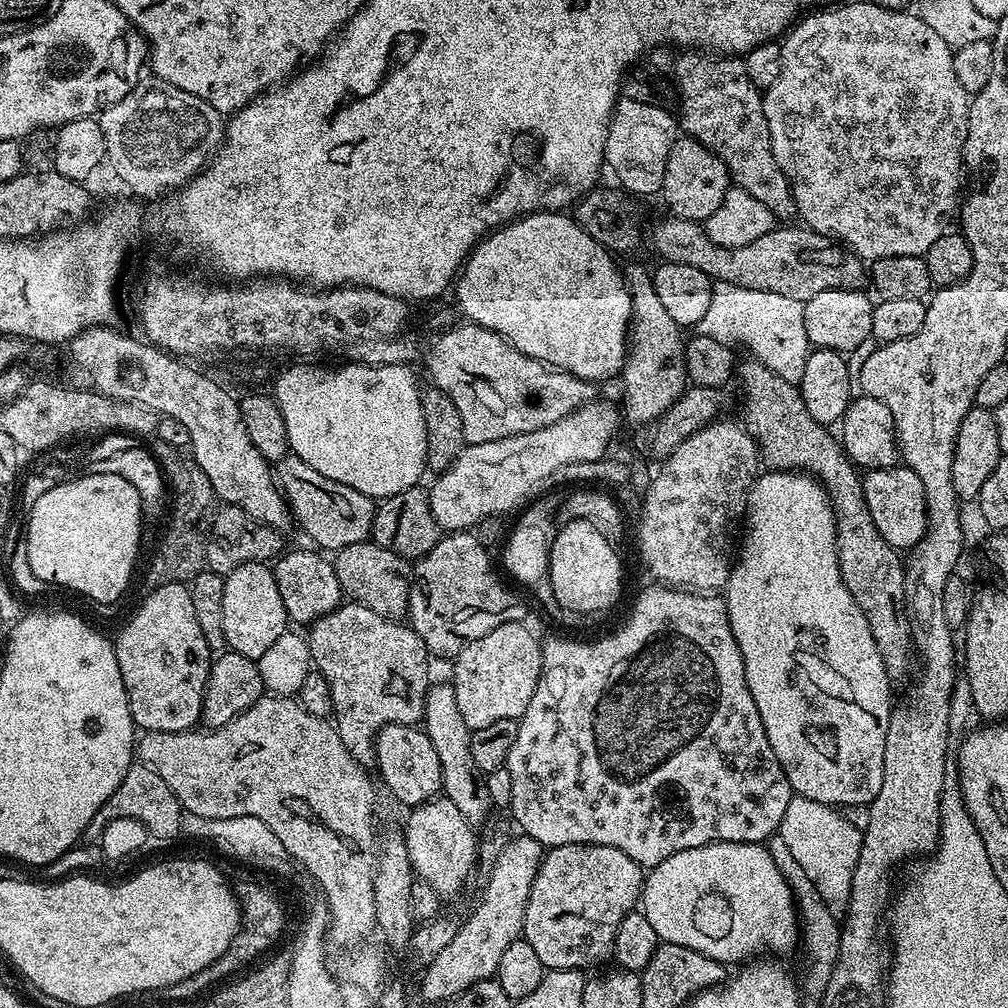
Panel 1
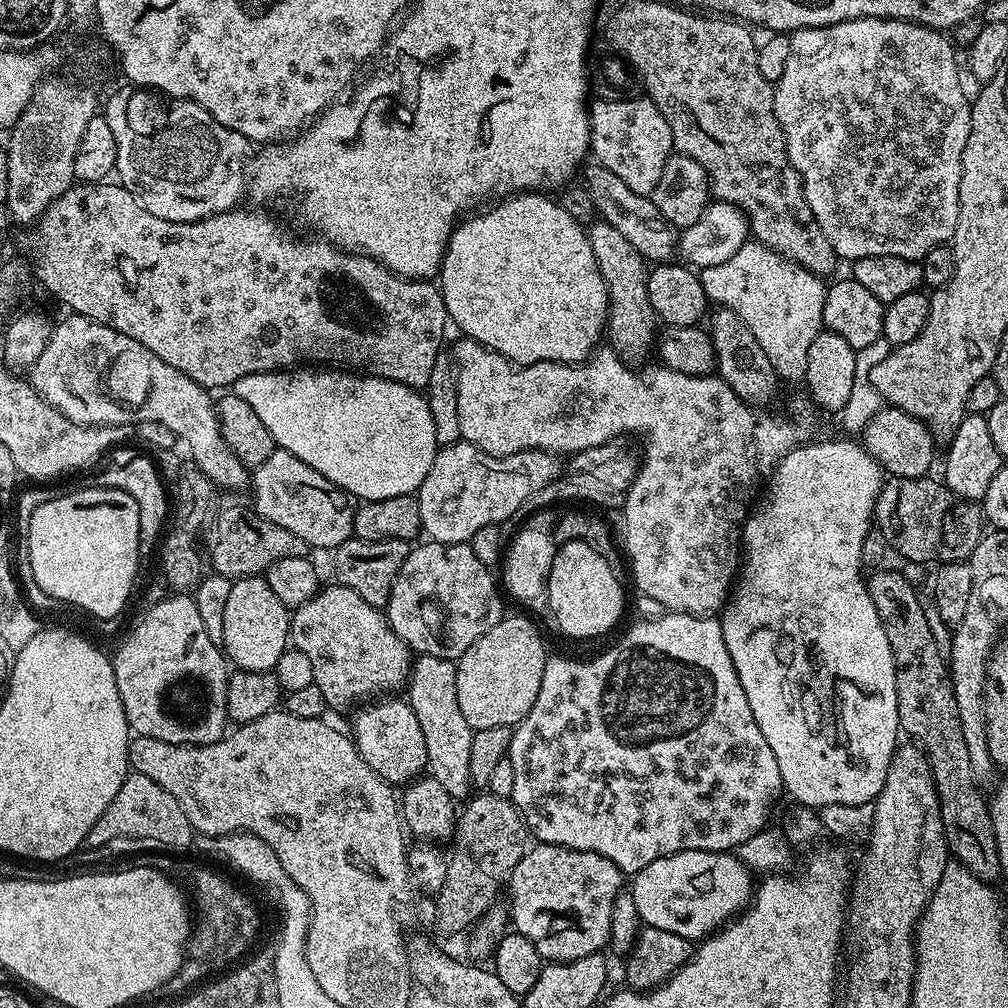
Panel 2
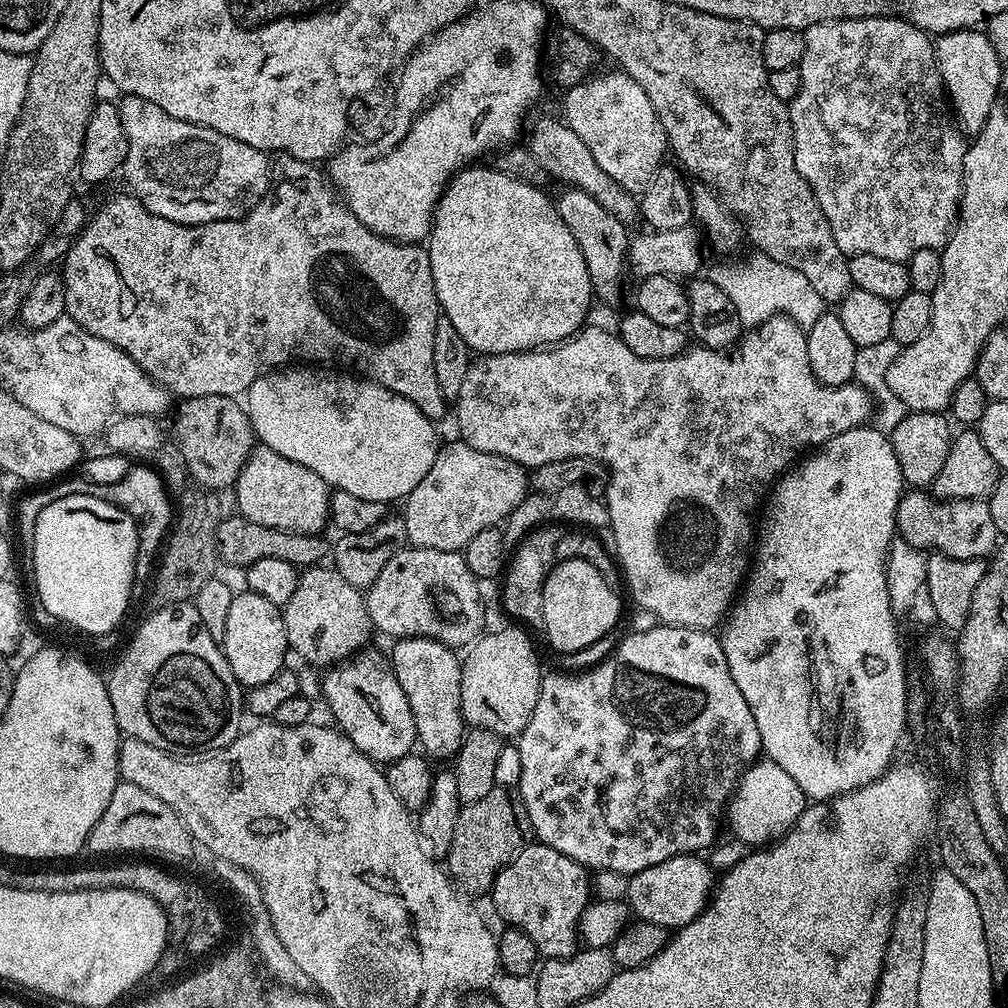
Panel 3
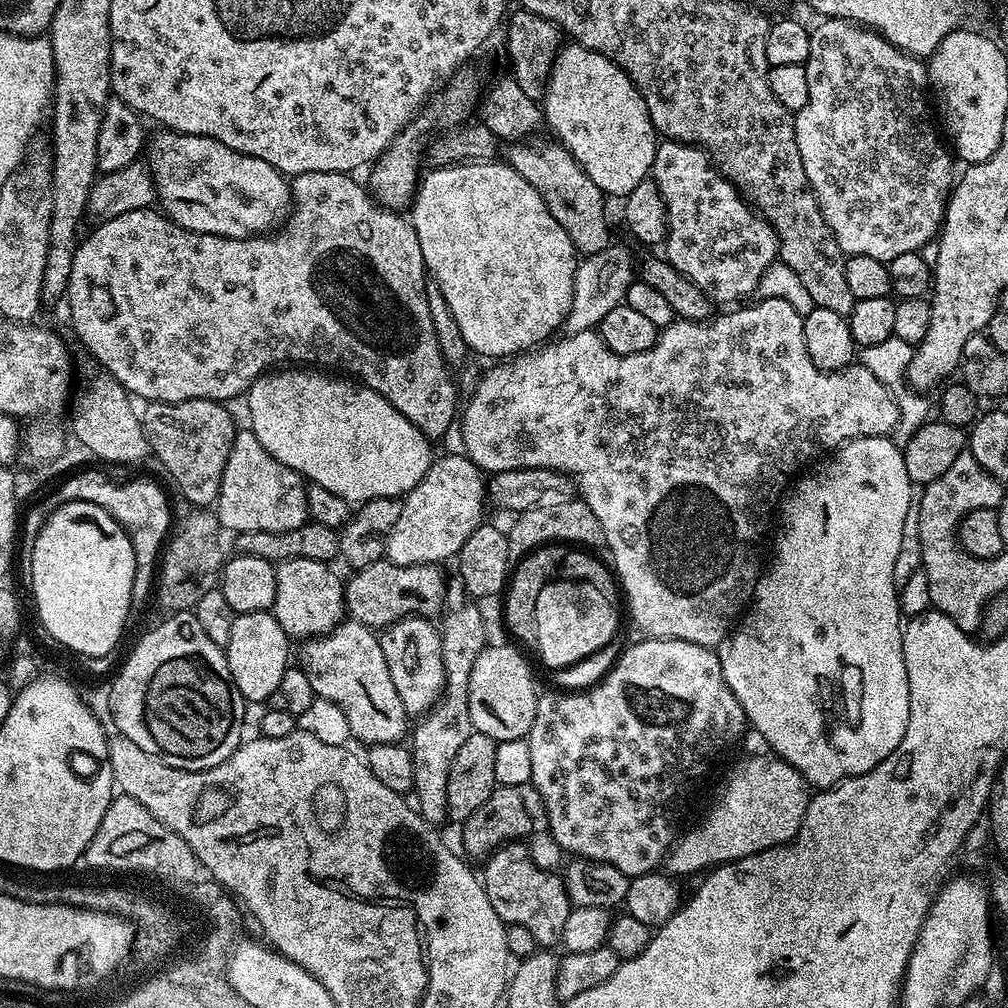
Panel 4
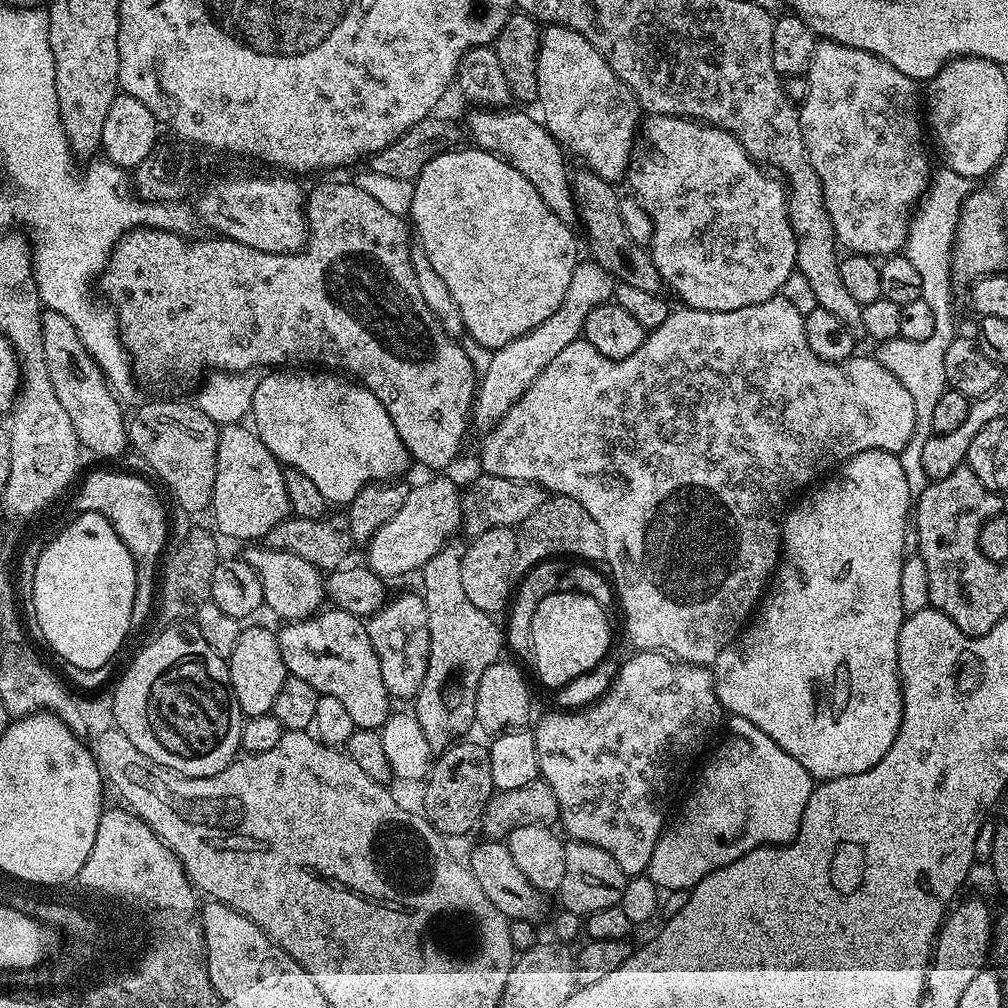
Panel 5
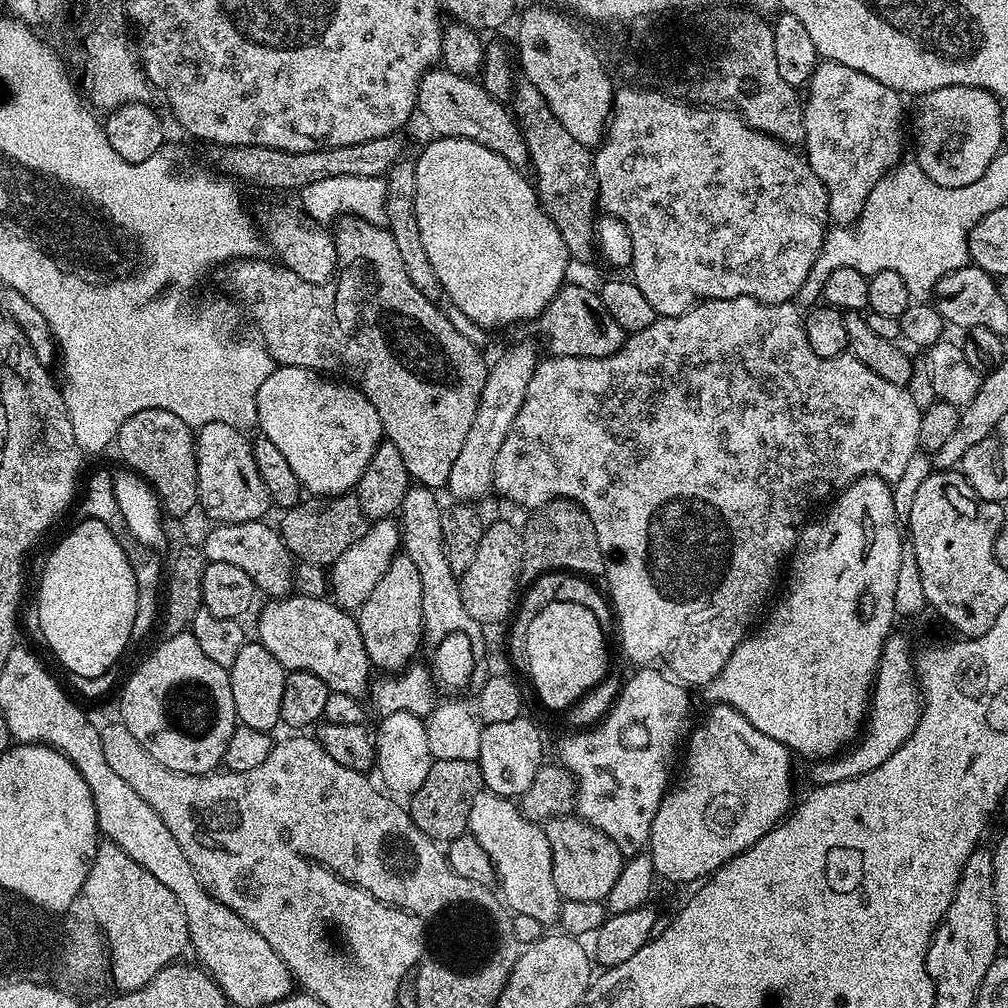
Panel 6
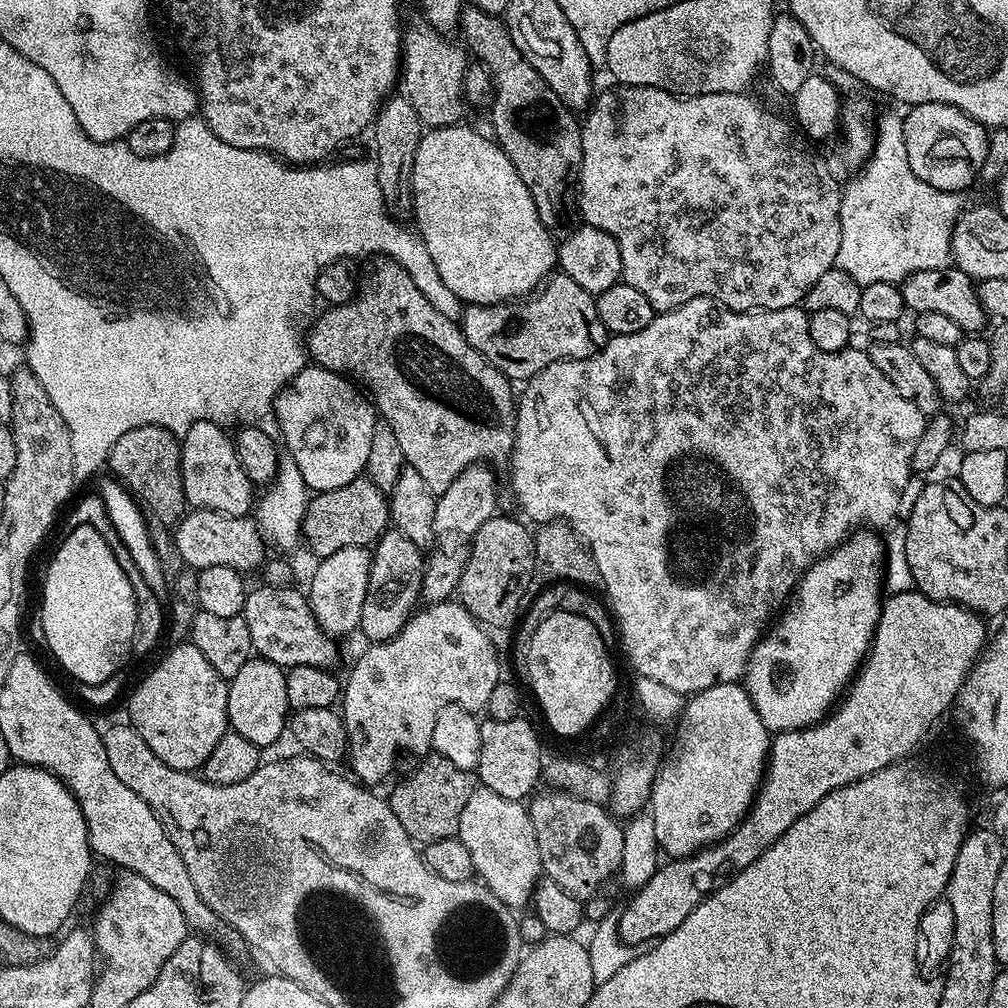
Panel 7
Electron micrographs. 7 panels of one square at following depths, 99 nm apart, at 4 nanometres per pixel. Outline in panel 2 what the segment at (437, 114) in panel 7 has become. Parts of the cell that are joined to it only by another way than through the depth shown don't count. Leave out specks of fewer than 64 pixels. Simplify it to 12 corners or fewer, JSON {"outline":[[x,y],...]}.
{"outline":[[605,220],[587,229],[608,286],[607,339],[640,360],[658,339],[649,261]]}

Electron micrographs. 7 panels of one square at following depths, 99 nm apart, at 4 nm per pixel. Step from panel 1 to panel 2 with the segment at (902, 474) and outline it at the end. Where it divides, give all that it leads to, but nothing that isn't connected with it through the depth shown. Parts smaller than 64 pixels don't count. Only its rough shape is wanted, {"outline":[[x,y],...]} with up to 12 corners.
{"outline":[[888,478],[874,524],[912,564],[969,559],[986,520],[939,479]]}

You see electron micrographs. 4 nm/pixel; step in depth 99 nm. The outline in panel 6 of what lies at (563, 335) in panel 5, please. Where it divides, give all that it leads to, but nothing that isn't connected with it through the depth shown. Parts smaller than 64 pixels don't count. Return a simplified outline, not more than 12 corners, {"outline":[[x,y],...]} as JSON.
{"outline":[[528,342],[491,363],[446,492],[493,491],[494,458],[533,380]]}

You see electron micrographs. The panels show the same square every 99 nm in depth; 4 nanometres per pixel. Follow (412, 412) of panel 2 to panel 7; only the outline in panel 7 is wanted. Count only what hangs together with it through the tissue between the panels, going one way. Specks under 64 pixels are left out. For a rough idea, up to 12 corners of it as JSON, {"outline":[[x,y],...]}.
{"outline":[[305,366],[276,395],[279,439],[313,493],[367,469],[378,413]]}

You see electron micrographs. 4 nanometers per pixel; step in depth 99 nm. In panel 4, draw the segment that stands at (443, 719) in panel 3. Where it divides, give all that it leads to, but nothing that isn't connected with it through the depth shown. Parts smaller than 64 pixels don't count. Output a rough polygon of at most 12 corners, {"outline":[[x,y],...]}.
{"outline":[[404,616],[379,633],[410,714],[444,691],[440,629]]}

